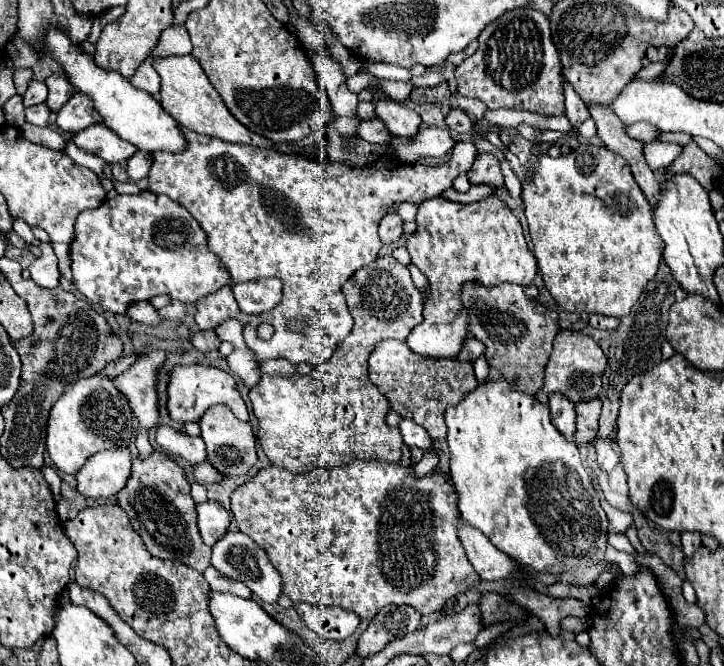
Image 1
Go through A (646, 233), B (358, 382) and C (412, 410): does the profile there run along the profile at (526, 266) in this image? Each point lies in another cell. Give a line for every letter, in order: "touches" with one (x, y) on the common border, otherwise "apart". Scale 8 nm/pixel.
A: touches (536, 261)
B: touches (422, 317)
C: touches (427, 355)

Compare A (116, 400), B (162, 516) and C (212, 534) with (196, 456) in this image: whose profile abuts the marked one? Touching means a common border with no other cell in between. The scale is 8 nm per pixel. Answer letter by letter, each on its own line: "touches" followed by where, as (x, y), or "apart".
A: apart
B: touches (167, 453)
C: apart

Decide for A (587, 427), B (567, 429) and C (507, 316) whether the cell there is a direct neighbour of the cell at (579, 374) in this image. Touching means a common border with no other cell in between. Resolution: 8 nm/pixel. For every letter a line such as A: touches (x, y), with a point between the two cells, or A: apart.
A: touches (586, 400)
B: touches (562, 395)
C: touches (547, 361)

